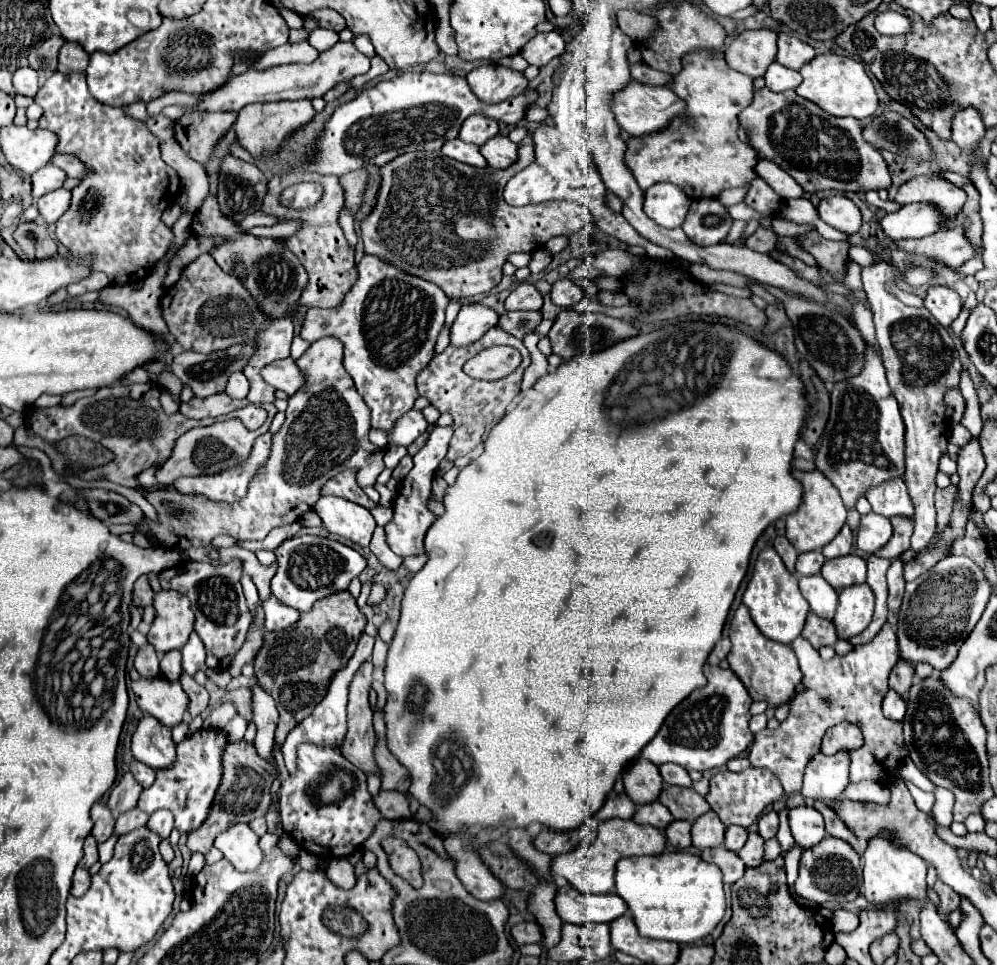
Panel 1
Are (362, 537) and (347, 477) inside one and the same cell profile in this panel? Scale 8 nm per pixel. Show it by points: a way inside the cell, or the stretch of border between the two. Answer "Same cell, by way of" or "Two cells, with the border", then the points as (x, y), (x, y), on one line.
Two cells, with the border (321, 495), (339, 496), (370, 510)

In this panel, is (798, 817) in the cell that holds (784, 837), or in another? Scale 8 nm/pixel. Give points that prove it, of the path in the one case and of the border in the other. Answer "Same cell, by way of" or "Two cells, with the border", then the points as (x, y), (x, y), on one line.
Two cells, with the border (789, 810), (788, 822), (792, 836), (795, 840), (795, 845)

